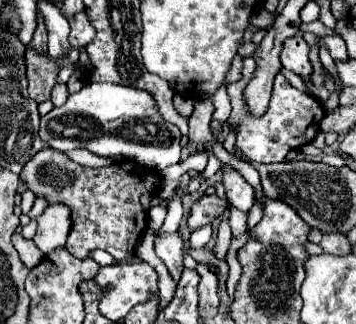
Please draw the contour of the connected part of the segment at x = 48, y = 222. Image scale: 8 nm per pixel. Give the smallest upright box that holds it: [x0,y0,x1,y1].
[33,204,73,254]

